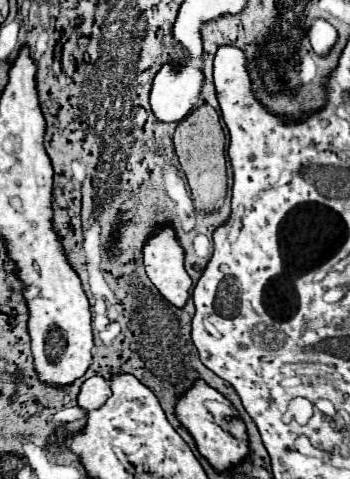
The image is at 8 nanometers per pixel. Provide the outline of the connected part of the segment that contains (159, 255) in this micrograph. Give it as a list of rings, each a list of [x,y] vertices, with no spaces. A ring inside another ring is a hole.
[[[164,223],[148,237],[144,243],[144,267],[162,297],[176,307],[184,307],[192,279],[184,269],[184,249],[174,227],[166,231]]]

